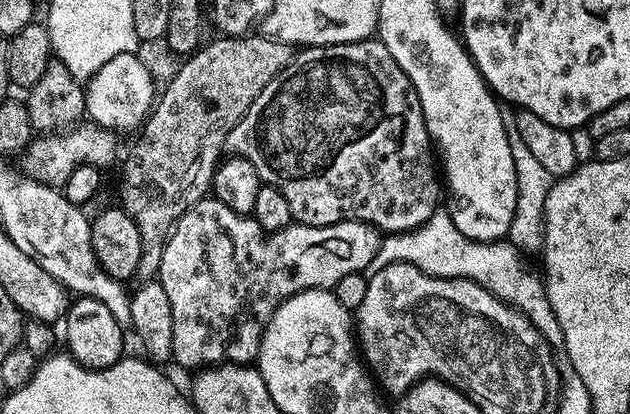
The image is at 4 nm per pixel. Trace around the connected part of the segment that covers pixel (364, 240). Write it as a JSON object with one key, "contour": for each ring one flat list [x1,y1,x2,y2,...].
{"contour":[[205,197,197,201,176,223,172,235,166,241,166,249,162,249,162,265,158,281,162,289,166,289,166,297,170,300,170,313,174,317,174,345,172,346,172,359,180,362,184,367,191,369,203,369,209,365,219,365,222,363,243,363,251,364,260,354,260,338,264,335,264,327,270,321,270,317,280,307,283,300,289,299,291,295,296,295,300,291,309,291,310,289,335,288,346,273,355,271,363,272,371,268,374,257,378,253,382,242,382,235,371,223,362,223,353,221,350,223,335,223,329,227,306,227,303,225,293,225,283,227,280,231,266,232,256,224,256,220,251,217,245,217,227,208,222,201,215,197]]}

